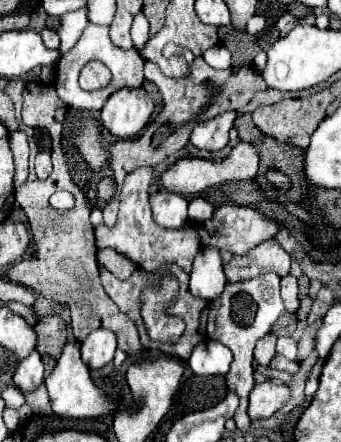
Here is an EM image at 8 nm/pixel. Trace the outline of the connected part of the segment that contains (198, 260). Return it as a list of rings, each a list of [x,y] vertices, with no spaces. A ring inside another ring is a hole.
[[[201,249],[195,257],[189,291],[199,299],[215,301],[225,287],[225,273],[221,265],[221,253],[215,249]]]

